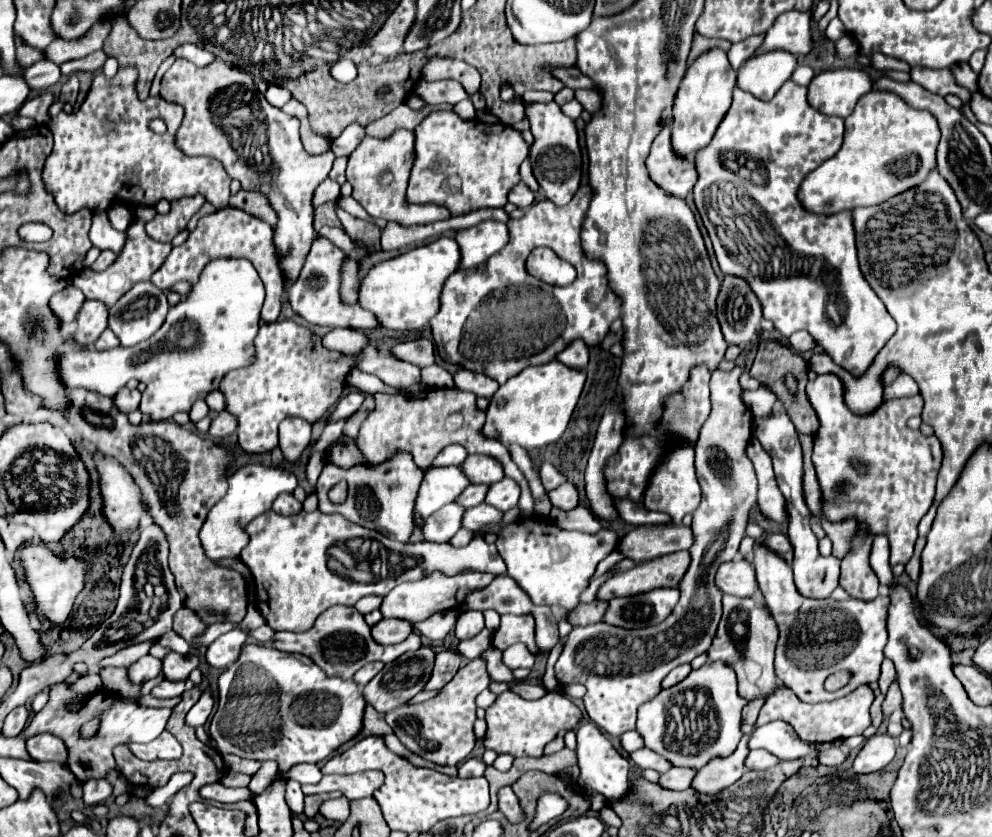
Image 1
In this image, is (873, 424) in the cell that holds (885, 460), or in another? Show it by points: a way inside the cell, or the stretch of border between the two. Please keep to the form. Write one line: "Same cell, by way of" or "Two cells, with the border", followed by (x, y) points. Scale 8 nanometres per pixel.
Same cell, by way of (875, 453)

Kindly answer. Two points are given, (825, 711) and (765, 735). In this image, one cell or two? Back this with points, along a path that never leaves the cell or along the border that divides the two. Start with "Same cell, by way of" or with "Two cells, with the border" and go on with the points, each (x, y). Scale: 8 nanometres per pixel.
Two cells, with the border (757, 727), (765, 726), (776, 720), (785, 720), (804, 742), (815, 744), (818, 747)

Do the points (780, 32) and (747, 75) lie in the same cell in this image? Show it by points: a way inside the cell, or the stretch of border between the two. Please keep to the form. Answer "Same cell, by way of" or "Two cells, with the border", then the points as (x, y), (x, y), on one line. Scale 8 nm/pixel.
Two cells, with the border (755, 55), (763, 54), (766, 52), (773, 52), (774, 50), (785, 50), (786, 52), (789, 52), (790, 54), (793, 54), (795, 57), (797, 57)

